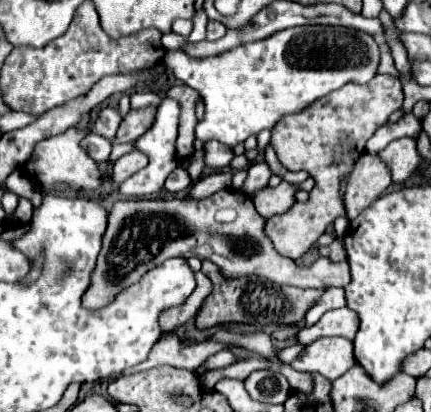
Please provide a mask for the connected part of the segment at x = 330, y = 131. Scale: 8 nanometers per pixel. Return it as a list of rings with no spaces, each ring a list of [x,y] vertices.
[[[375,75],[365,85],[347,83],[343,89],[311,103],[305,111],[285,115],[285,119],[277,121],[271,129],[271,147],[279,161],[291,171],[305,169],[315,179],[315,187],[311,189],[307,203],[296,201],[287,213],[267,219],[265,233],[281,255],[297,261],[337,217],[345,217],[341,183],[353,169],[359,155],[363,155],[365,143],[383,123],[387,123],[393,111],[401,109],[401,105],[401,81],[391,75]]]

